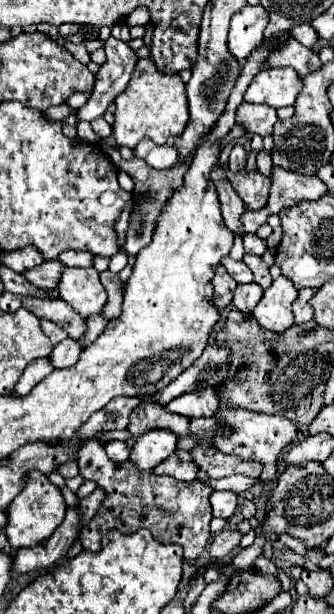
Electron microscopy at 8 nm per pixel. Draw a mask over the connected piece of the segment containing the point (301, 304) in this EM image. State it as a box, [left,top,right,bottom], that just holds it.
[292,289,316,325]

